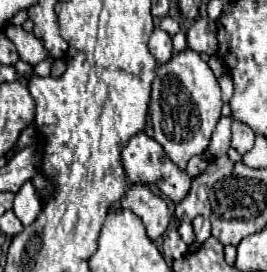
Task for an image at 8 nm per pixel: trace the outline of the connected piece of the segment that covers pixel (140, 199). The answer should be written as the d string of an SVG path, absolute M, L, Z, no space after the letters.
M133 185L127 195L121 199L121 207L131 209L135 215L141 217L145 223L147 235L151 239L161 237L167 231L167 225L171 221L171 213L165 205L165 201L149 191L147 185Z

